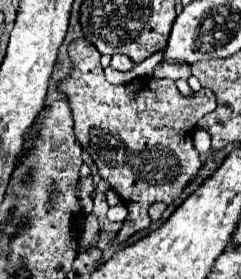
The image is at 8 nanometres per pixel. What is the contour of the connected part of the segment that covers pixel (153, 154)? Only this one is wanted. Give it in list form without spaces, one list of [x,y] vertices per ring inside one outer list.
[[[83,38],[69,44],[69,56],[73,72],[59,84],[59,90],[71,100],[79,144],[95,160],[99,176],[109,182],[129,210],[115,240],[125,242],[131,234],[151,224],[147,210],[155,200],[173,202],[185,184],[197,176],[203,164],[191,134],[199,116],[215,110],[215,96],[207,88],[183,96],[173,80],[159,78],[137,78],[129,84],[115,86],[103,74],[99,64],[101,54]]]

